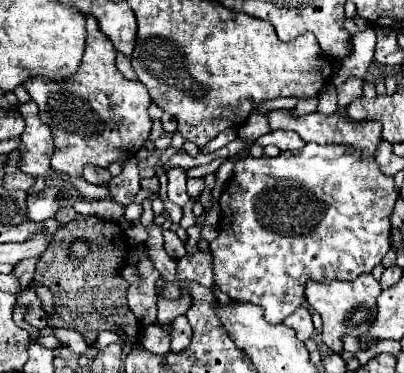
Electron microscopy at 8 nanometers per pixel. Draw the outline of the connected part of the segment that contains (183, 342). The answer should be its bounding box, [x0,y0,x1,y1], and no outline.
[170,316,192,352]

